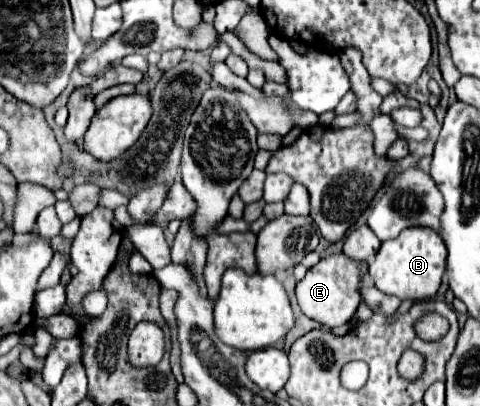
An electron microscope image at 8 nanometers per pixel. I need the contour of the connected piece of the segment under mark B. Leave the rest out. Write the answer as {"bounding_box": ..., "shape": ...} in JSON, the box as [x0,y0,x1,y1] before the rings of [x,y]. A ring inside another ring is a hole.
{"bounding_box":[369,227,447,303],"shape":[[[409,227],[403,229],[399,237],[381,243],[381,249],[369,263],[369,275],[375,287],[381,289],[385,295],[395,295],[401,301],[409,299],[413,303],[427,301],[435,297],[441,285],[441,277],[445,271],[445,257],[447,249],[439,233],[435,233],[429,227]]]}

